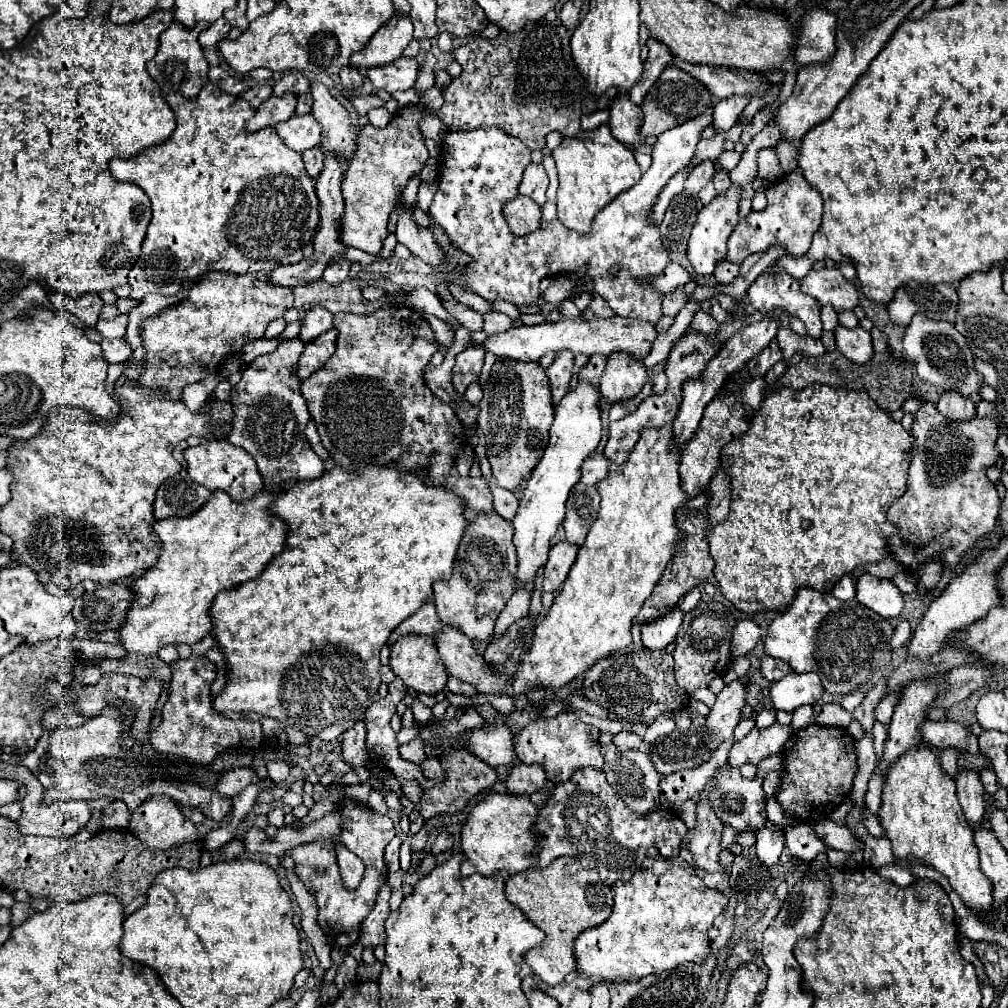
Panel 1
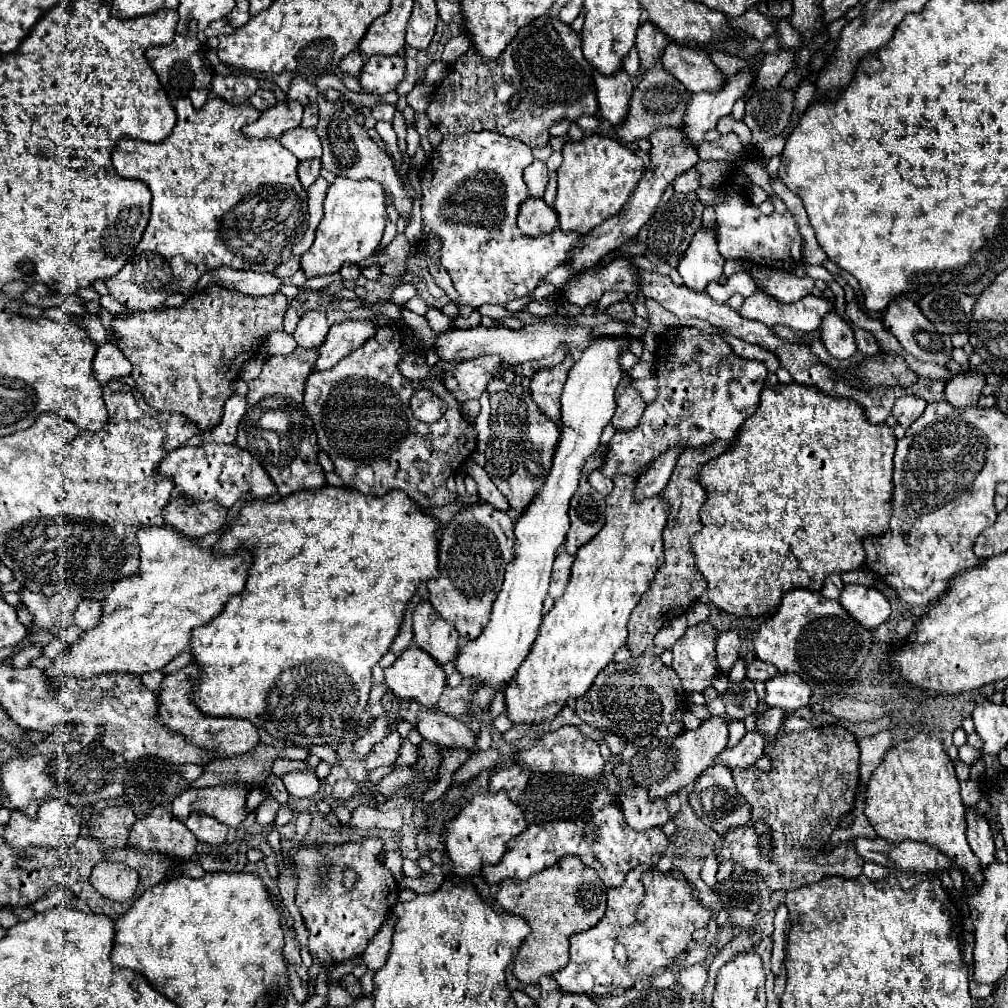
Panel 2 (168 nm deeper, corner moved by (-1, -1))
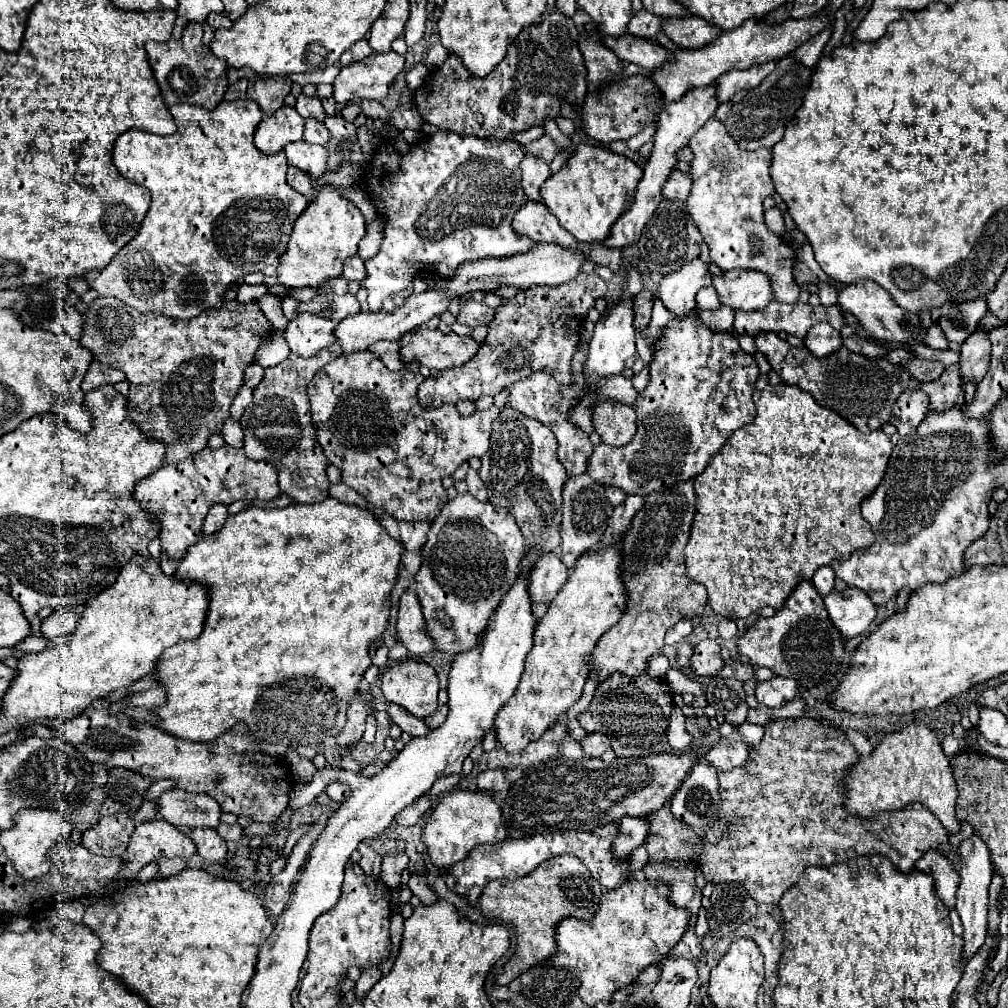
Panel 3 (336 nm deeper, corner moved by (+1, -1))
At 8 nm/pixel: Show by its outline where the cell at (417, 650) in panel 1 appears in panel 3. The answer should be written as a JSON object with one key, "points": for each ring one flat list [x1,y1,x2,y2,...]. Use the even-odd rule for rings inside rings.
{"points":[[402,661,382,673,382,693,388,703,396,703,424,719,438,707,436,671,422,661]]}

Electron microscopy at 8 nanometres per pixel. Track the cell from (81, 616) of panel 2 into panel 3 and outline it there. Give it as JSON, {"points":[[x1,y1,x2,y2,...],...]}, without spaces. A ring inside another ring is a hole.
{"points":[[54,611,50,617,46,617,40,625,40,633,46,639,56,639,62,635,70,635,74,633,76,625,78,625,78,617,80,611]]}

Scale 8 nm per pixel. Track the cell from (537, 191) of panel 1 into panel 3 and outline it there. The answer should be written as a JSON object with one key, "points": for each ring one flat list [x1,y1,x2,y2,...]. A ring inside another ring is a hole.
{"points":[[526,155,520,163,520,171,526,197,532,201,540,201,540,187,550,177,548,163,538,155]]}

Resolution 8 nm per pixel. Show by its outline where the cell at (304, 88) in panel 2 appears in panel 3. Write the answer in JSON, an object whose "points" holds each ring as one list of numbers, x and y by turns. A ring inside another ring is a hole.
{"points":[[300,95,300,97,296,99,296,111,298,111,304,119,312,117,312,119,316,119,316,121,324,121,324,117,326,117,326,111,322,109,322,103,320,103,318,97]]}

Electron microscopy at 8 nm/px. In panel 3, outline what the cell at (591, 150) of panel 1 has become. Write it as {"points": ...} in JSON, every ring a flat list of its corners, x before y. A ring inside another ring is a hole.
{"points":[[582,143,566,165,542,185,540,195,548,211,578,241,602,243,610,235,616,219,632,205,640,177,642,169,632,159]]}

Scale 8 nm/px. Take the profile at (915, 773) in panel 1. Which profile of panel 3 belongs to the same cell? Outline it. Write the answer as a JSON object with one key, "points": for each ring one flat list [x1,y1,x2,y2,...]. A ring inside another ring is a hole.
{"points":[[922,721,910,723,896,733,888,733,872,749,872,755,862,757,850,775,844,779,844,809,858,817,876,817,884,811,896,811,912,801,924,803,948,829,956,833,960,823,954,817,956,809,956,781,952,777,952,767,944,755,936,733]]}

